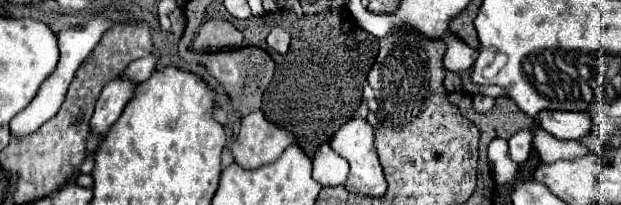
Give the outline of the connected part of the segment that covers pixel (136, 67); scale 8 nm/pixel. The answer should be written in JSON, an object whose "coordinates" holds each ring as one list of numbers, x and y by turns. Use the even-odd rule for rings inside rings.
{"coordinates":[[151,53,147,57,133,61,120,75,128,77,136,83,143,82,147,80,155,70,156,62,156,56,154,53]]}

